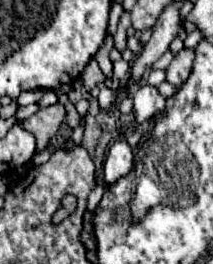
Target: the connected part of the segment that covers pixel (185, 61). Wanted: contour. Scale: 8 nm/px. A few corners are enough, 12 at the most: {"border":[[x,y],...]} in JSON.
{"border":[[191,49],[173,57],[167,81],[175,89],[189,79],[193,57]]}

